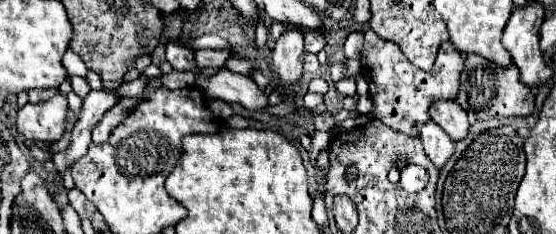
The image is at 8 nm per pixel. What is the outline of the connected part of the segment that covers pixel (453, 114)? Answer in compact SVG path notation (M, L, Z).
M437 100L429 108L429 116L435 124L439 124L453 140L461 140L467 136L469 120L467 112L459 106L457 100Z

